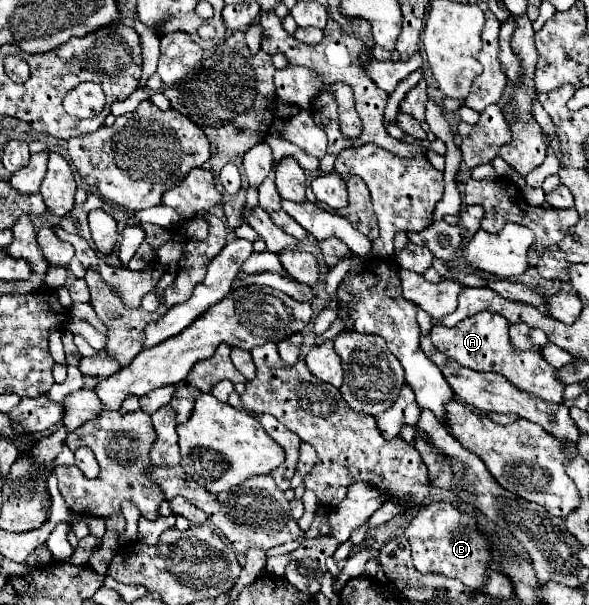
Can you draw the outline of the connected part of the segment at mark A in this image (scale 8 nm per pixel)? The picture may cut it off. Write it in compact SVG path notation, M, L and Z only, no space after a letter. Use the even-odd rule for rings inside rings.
M483 311L463 319L455 327L441 327L435 325L429 333L433 345L443 351L447 357L455 359L459 365L469 367L473 371L495 371L513 381L519 389L533 393L545 401L561 403L565 383L557 377L557 369L545 361L539 351L521 351L509 339L509 323L499 313Z

